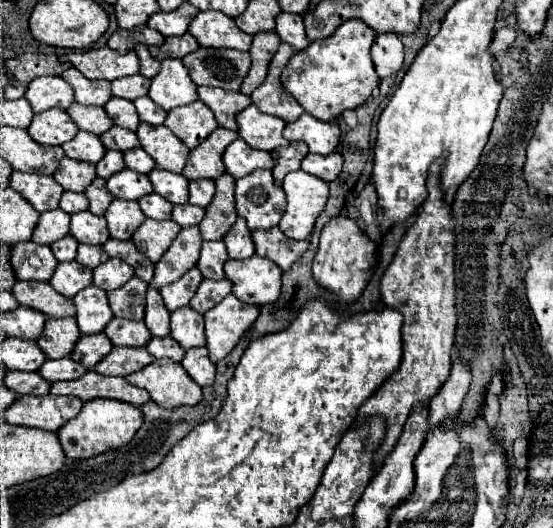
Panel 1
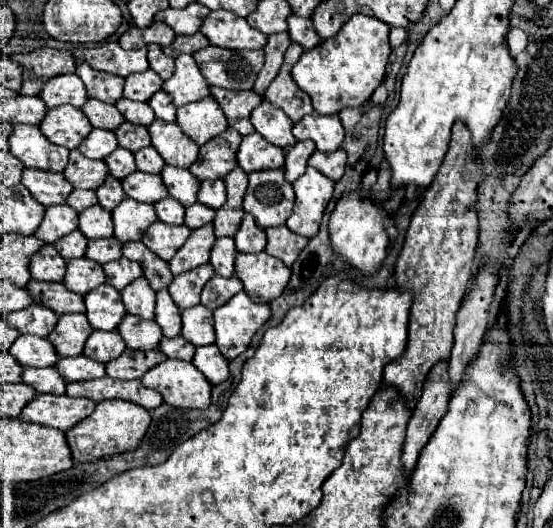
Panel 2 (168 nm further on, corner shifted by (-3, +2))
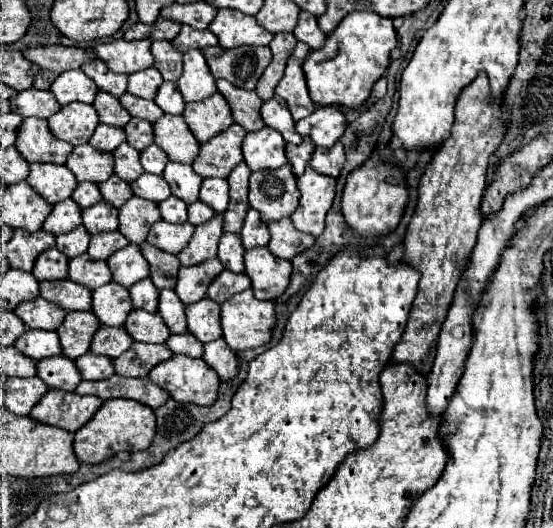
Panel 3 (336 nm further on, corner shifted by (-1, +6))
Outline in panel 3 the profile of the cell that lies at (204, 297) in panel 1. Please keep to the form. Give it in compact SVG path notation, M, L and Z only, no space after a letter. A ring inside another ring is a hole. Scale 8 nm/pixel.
M223 269L223 273L219 273L213 283L209 285L207 289L207 297L215 303L223 303L227 301L231 295L235 293L241 293L245 289L251 287L251 279L245 275L245 273L233 273L233 271L227 271Z

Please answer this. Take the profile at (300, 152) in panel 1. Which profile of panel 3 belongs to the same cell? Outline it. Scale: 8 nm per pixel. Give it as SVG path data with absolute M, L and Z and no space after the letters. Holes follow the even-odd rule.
M303 137L301 145L291 145L291 143L287 145L285 153L287 153L289 163L293 165L295 177L301 177L301 173L305 171L307 163L309 163L309 159L313 155L313 151L315 151L315 145L313 145L313 141L309 137Z

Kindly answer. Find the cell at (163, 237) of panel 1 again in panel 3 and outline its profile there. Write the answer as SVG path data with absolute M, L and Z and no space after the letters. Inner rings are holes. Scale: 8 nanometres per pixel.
M157 221L151 225L149 235L147 235L147 243L151 243L153 247L165 251L165 253L173 253L177 255L191 239L193 235L193 225L191 223L167 223L167 221Z

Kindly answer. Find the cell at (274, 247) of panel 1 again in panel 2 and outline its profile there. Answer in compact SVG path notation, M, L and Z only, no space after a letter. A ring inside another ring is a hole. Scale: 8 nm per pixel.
M285 225L269 227L269 229L265 229L265 233L267 233L267 249L265 251L269 255L281 259L287 267L291 267L295 263L299 253L309 243L309 239L305 241L305 237L291 233Z

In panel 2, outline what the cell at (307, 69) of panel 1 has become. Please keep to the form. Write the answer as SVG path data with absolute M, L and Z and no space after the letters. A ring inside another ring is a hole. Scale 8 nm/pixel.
M353 15L335 37L303 53L293 67L293 79L311 97L317 113L333 115L347 107L361 107L373 95L383 83L391 55L389 29L391 27L375 17Z

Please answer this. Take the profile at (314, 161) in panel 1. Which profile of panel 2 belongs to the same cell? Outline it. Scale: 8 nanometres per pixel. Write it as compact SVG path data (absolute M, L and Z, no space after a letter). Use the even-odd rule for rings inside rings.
M337 149L335 153L321 153L315 151L309 157L309 165L315 167L317 171L321 171L323 175L327 175L333 181L339 181L343 177L345 171L345 161L347 161L347 153L343 149Z

